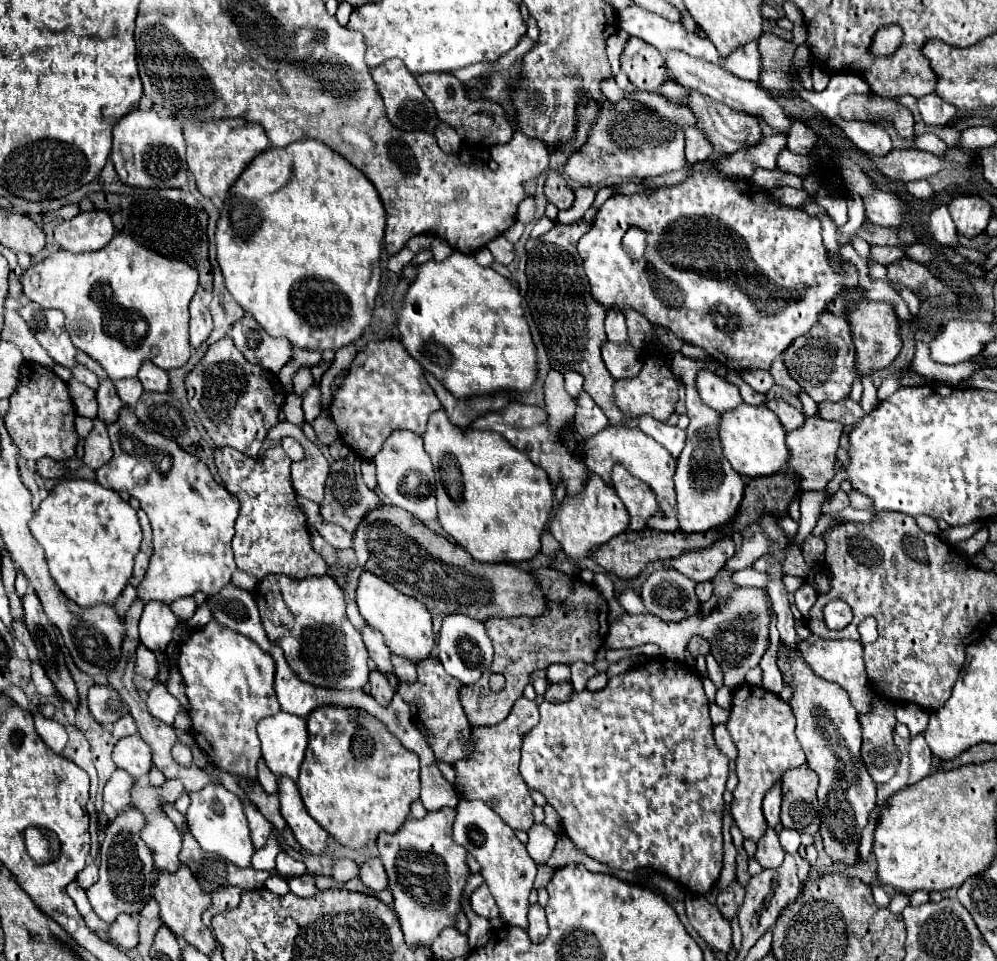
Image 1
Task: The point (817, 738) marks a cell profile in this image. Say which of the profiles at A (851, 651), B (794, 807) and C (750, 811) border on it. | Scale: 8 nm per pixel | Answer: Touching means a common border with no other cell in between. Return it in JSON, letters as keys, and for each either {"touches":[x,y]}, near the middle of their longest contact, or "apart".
{"A":{"touches":[829,681]},"B":{"touches":[816,793]},"C":{"touches":[795,732]}}

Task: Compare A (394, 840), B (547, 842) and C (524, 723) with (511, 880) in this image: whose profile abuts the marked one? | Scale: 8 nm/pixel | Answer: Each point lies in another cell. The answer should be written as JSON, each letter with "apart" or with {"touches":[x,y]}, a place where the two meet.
{"A":{"touches":[452,837]},"B":{"touches":[530,855]},"C":{"touches":[490,808]}}

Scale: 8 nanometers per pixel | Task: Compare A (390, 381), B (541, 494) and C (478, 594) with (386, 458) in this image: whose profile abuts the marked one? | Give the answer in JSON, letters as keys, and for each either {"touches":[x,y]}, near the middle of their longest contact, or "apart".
{"A":{"touches":[390,435]},"B":{"touches":[434,474]},"C":{"touches":[407,511]}}

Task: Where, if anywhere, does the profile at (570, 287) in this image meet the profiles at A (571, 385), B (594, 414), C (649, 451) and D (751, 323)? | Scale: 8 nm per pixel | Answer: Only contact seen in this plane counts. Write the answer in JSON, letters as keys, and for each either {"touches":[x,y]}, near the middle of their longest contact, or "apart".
{"A":{"touches":[577,372]},"B":{"touches":[597,405]},"C":{"touches":[619,424]},"D":{"touches":[587,278]}}

